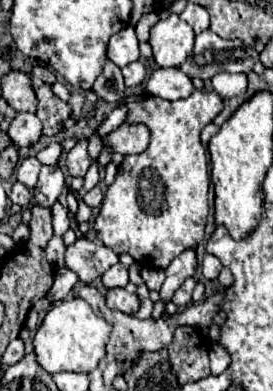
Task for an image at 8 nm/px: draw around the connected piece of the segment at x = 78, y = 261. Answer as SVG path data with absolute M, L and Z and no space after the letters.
M79 236L65 252L65 268L73 270L83 284L91 284L95 278L103 276L103 272L107 272L115 262L119 262L115 252L85 236Z

